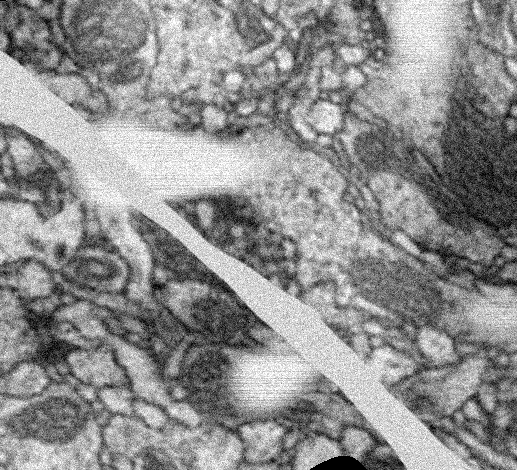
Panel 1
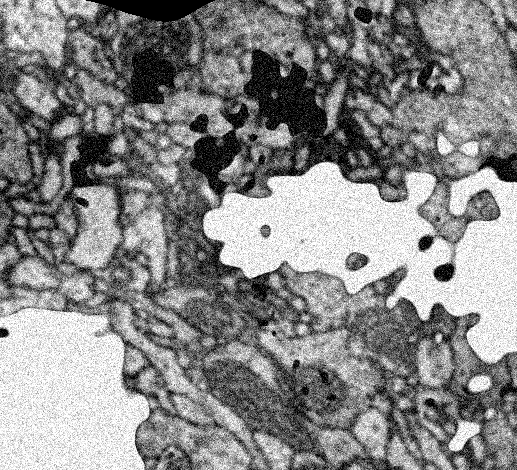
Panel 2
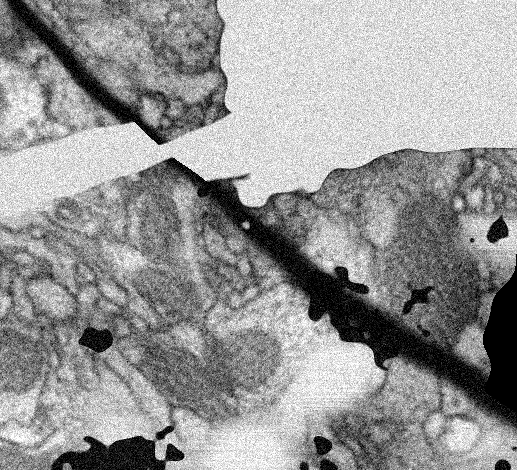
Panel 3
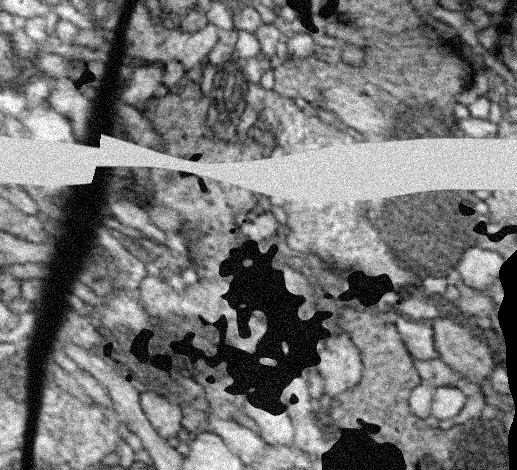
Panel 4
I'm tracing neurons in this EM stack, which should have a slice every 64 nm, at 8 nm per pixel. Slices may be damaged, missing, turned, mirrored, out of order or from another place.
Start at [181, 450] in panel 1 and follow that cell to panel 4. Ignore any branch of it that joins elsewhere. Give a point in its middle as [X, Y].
[95, 431]

